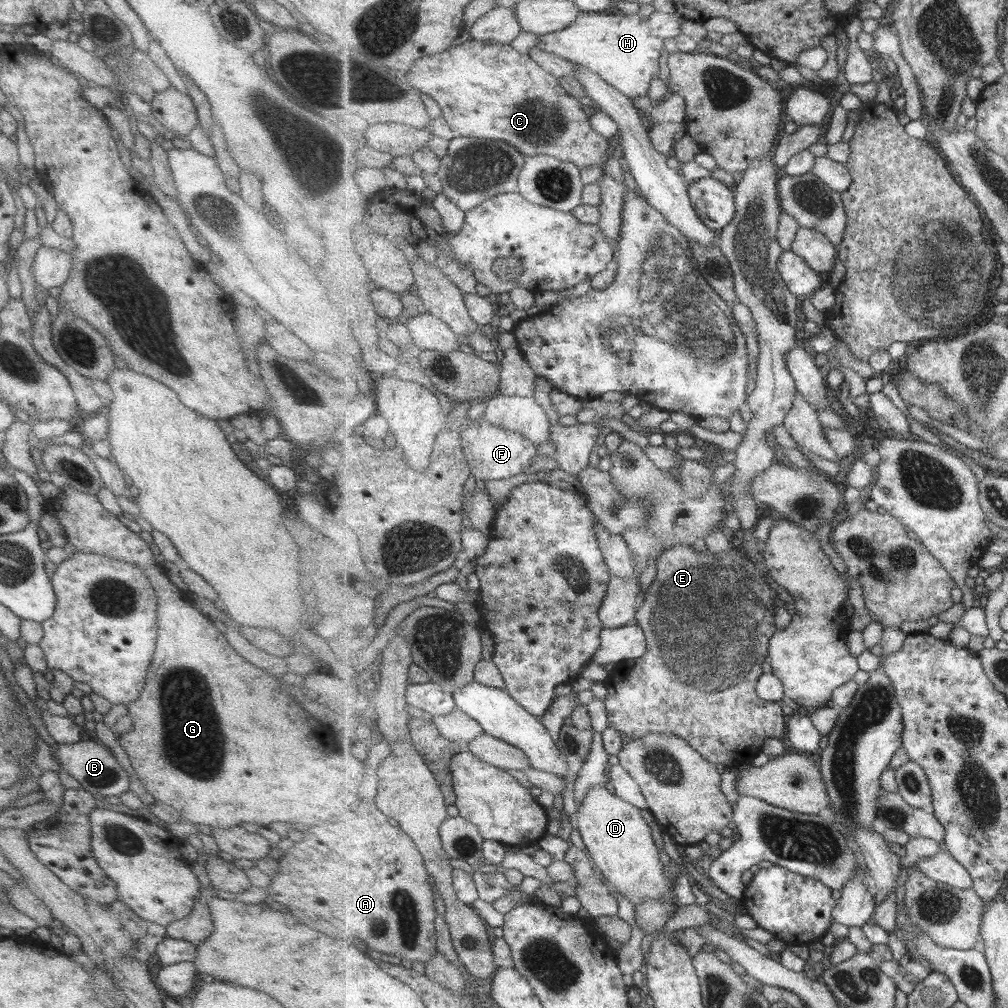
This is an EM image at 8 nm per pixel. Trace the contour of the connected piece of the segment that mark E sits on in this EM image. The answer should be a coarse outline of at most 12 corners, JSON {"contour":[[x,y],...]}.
{"contour":[[736,542],[660,554],[647,653],[607,695],[633,740],[724,768],[788,717],[756,687],[775,598]]}

